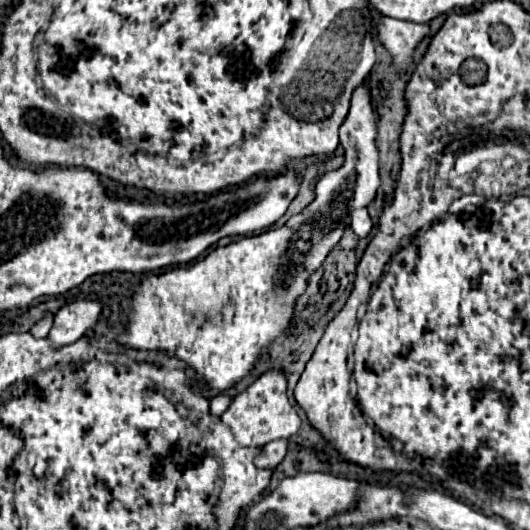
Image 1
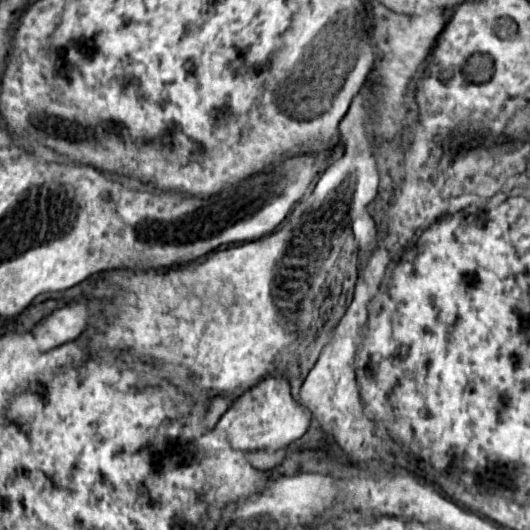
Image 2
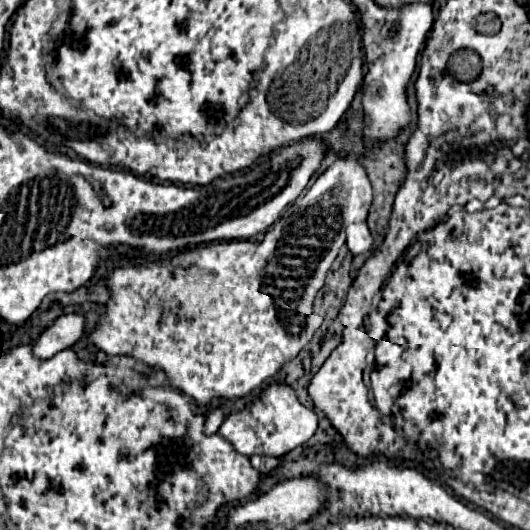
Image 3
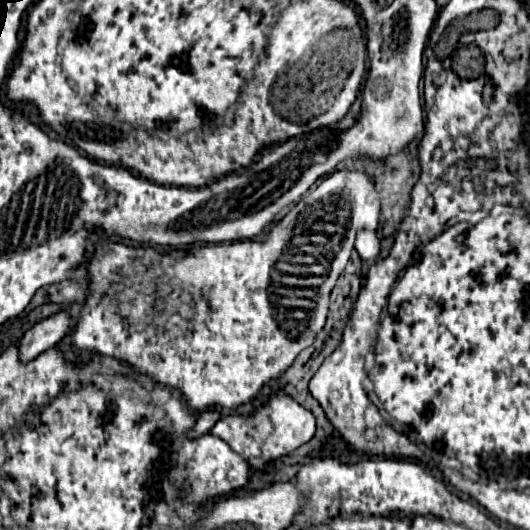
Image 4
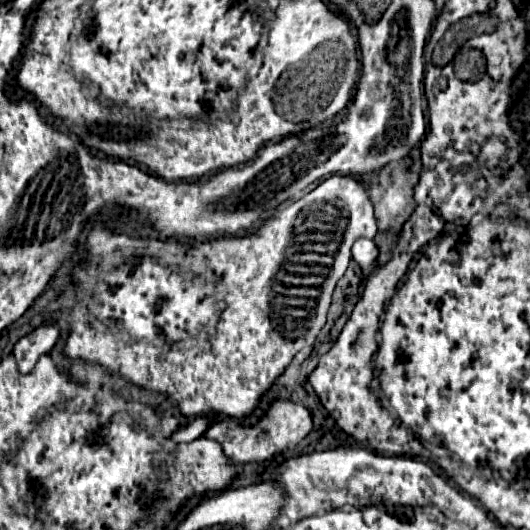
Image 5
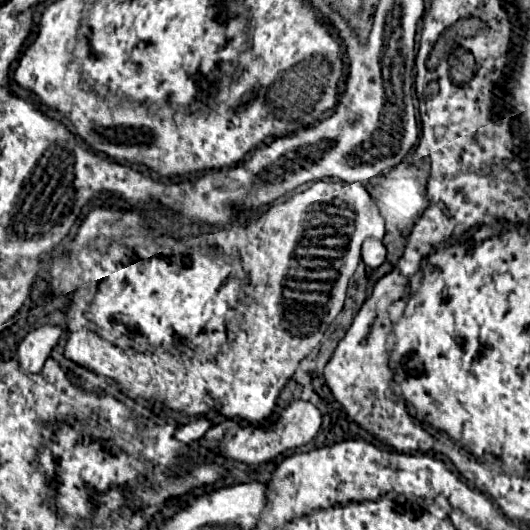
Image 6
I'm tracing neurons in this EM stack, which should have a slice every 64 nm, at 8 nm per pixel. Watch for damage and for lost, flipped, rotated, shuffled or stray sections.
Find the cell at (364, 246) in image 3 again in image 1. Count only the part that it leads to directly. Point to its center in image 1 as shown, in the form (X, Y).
(362, 224)

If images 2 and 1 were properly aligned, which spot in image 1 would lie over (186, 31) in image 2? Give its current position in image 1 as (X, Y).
(185, 33)

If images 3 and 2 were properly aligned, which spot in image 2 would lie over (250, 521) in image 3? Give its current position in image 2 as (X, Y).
(242, 517)

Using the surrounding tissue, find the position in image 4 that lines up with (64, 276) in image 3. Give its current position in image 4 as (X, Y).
(57, 272)

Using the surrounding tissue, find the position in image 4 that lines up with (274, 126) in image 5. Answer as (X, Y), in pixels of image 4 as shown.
(272, 125)

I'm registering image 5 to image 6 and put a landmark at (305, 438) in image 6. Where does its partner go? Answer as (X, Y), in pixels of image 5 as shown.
(297, 442)

